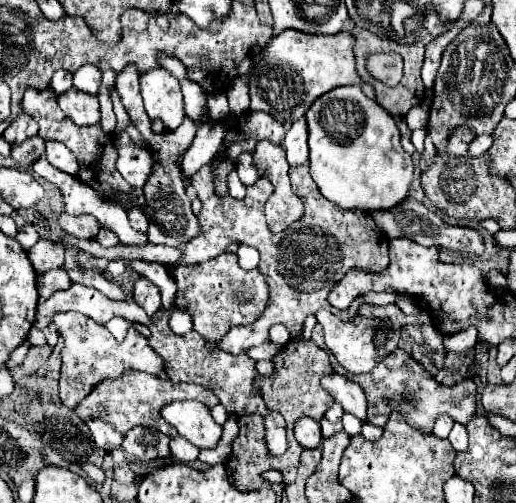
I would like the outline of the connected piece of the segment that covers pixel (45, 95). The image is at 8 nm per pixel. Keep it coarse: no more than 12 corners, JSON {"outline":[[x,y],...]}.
{"outline":[[50,89],[24,93],[42,139],[64,143],[80,179],[114,201],[132,187],[116,171],[116,145],[100,125],[78,127]]}

